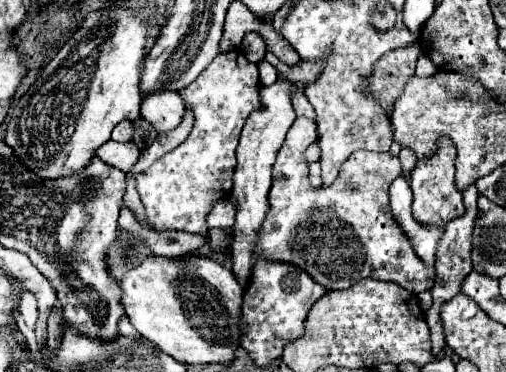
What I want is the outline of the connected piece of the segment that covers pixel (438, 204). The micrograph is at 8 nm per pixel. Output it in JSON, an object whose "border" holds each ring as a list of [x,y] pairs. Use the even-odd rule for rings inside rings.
{"border":[[[441,138],[439,148],[433,158],[427,162],[417,162],[417,168],[411,174],[413,190],[413,218],[423,226],[445,226],[447,222],[465,214],[463,196],[455,186],[455,148],[451,140]]]}

